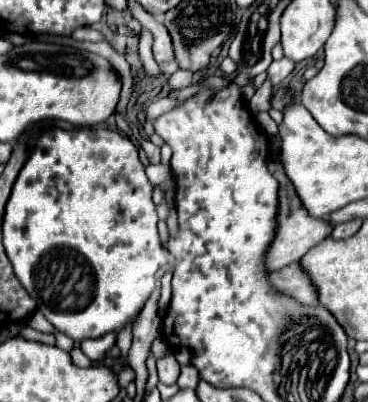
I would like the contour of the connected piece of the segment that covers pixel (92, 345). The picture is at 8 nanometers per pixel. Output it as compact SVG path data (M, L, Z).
M105 336L103 340L85 340L81 344L81 350L85 356L89 356L91 360L103 360L105 352L115 344L115 336Z

